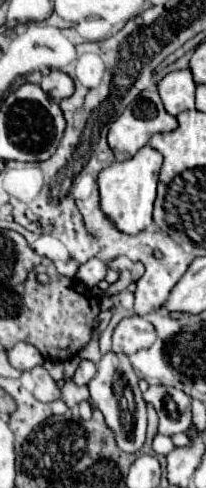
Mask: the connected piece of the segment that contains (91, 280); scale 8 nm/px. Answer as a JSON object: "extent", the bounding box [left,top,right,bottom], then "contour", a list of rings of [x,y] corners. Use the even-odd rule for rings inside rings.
{"extent":[77,259,107,287],"contour":[[[89,259],[87,263],[83,263],[77,271],[77,279],[85,285],[85,287],[93,287],[97,285],[99,281],[105,279],[105,273],[107,273],[107,265],[101,263],[99,259]]]}

